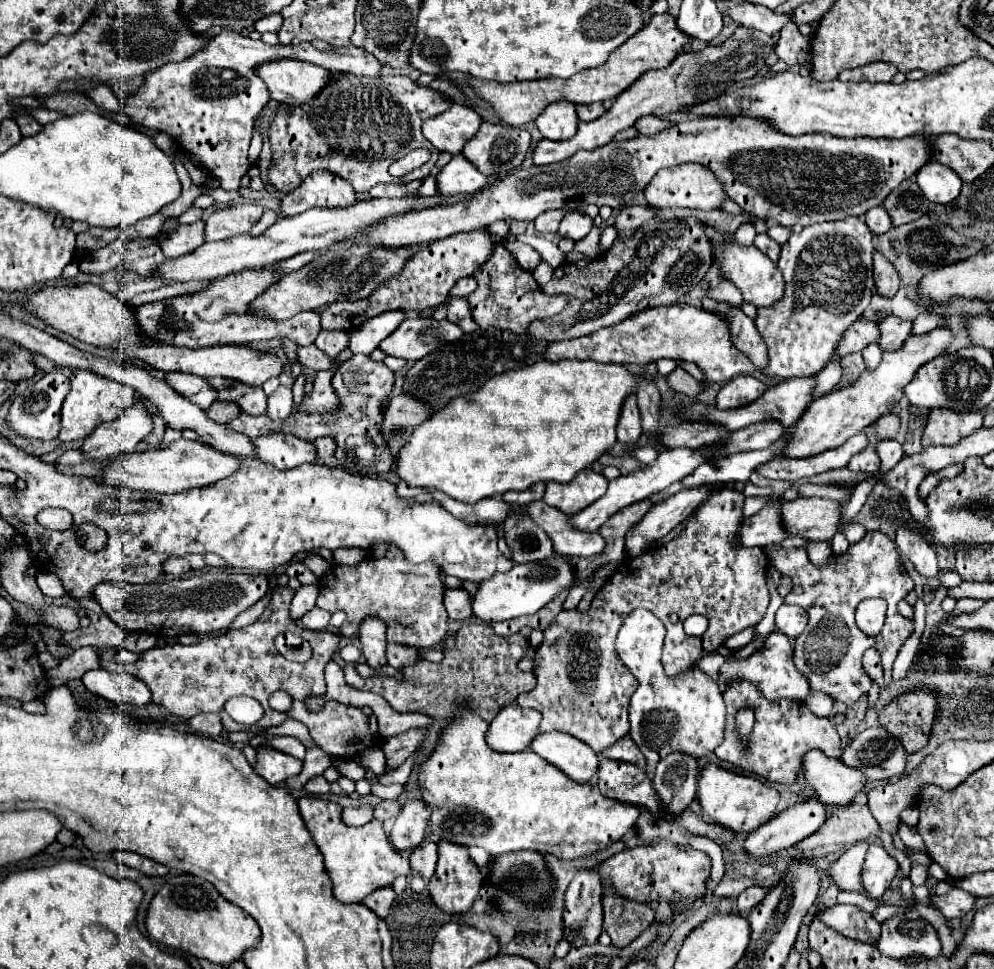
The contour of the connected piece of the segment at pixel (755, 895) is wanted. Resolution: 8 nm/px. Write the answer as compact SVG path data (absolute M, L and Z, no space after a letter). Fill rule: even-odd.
M750 886L750 888L746 888L740 896L738 896L738 910L740 910L740 914L748 914L762 898L766 896L766 890L764 888L760 888L760 886Z

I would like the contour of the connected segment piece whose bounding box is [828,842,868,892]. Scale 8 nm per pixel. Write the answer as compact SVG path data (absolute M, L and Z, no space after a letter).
M858 842L854 846L850 846L840 858L838 862L834 862L828 870L828 874L834 878L834 882L842 888L842 890L854 890L854 892L862 892L862 884L860 884L860 870L864 864L864 856L866 856L868 844L866 842Z

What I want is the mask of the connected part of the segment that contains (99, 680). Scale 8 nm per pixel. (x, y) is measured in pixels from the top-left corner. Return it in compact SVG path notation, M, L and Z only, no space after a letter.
M90 670L82 676L84 686L115 704L132 704L132 706L144 706L152 700L152 694L148 686L126 674L126 672L108 672L108 670Z

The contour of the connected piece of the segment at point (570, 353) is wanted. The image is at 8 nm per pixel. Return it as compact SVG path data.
M686 304L660 306L640 310L626 318L626 322L618 322L618 326L602 328L590 336L582 336L576 340L552 342L546 350L546 360L594 360L604 364L622 364L622 366L646 366L660 358L686 360L694 362L708 382L724 384L740 374L756 374L750 360L730 342L730 330L724 318L708 310L698 310Z

